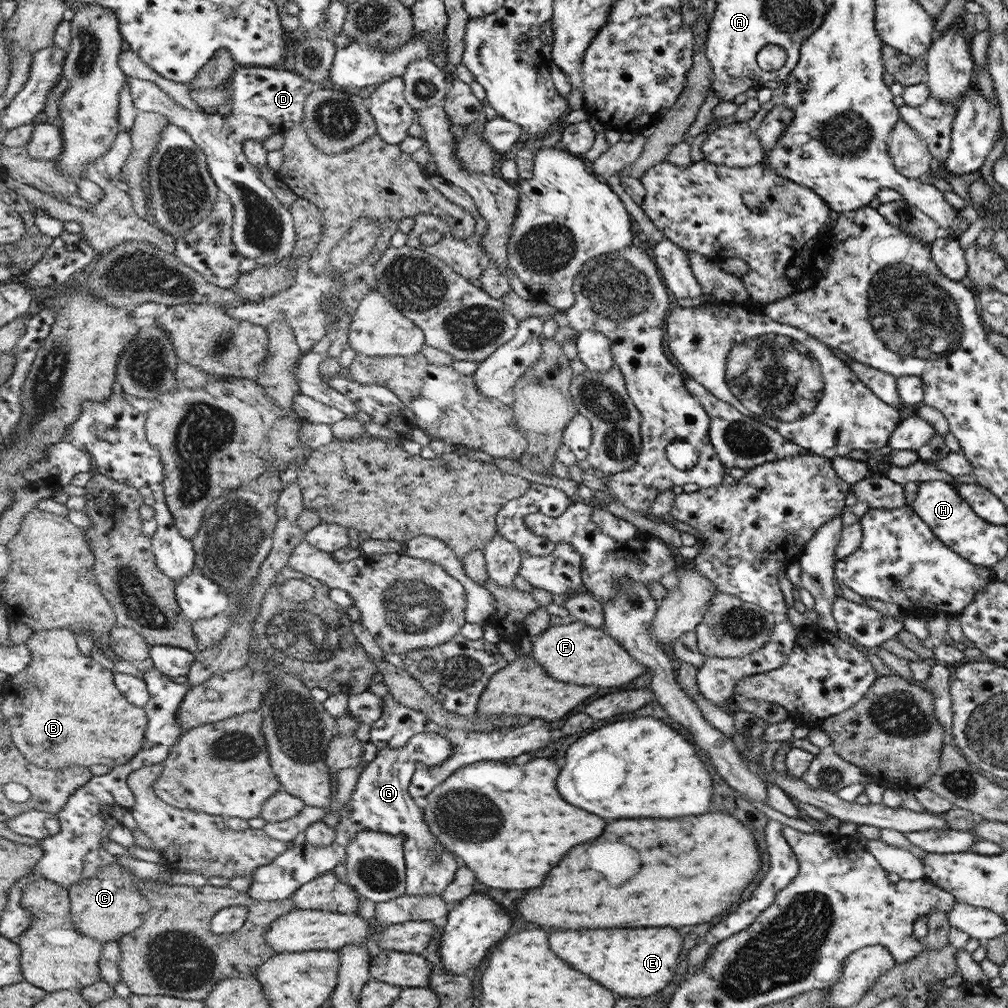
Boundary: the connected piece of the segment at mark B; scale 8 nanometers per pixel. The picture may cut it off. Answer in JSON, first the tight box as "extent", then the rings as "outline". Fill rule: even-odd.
{"extent":[1,629,149,770],"outline":[[[55,629],[36,632],[34,638],[29,640],[28,646],[32,651],[34,660],[32,664],[20,674],[10,676],[10,679],[4,683],[2,694],[4,695],[4,704],[1,710],[7,717],[8,724],[11,725],[14,742],[20,747],[20,750],[26,755],[30,762],[37,763],[42,767],[58,770],[69,765],[77,766],[96,766],[96,764],[106,764],[109,767],[125,765],[140,749],[145,742],[145,730],[148,728],[149,717],[143,707],[134,706],[126,695],[119,689],[115,679],[114,670],[106,668],[100,657],[93,658],[80,650],[78,644],[78,635],[67,629]]]}

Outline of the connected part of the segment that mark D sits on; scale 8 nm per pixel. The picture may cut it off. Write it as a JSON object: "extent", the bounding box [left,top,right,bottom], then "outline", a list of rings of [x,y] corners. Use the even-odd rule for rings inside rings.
{"extent":[128,67,317,267],"outline":[[[238,67],[232,74],[232,78],[229,81],[229,84],[232,85],[235,89],[235,96],[232,100],[232,109],[233,112],[231,115],[222,116],[219,115],[217,112],[214,114],[206,114],[204,111],[198,110],[197,106],[191,105],[189,107],[182,106],[176,101],[172,100],[170,96],[166,95],[166,92],[162,90],[162,88],[158,87],[157,84],[154,82],[150,82],[149,80],[140,80],[140,78],[128,78],[128,87],[130,87],[130,95],[132,96],[132,101],[134,101],[134,106],[137,108],[138,112],[159,112],[166,116],[170,123],[179,126],[180,128],[184,129],[192,138],[193,141],[201,148],[202,152],[204,152],[207,167],[209,168],[209,173],[211,177],[215,180],[216,186],[224,192],[224,194],[228,195],[230,202],[233,203],[233,209],[236,211],[233,214],[233,243],[234,246],[237,248],[237,251],[245,258],[253,258],[256,260],[258,266],[265,267],[266,265],[273,265],[275,262],[281,261],[281,258],[287,257],[293,253],[293,248],[296,242],[296,233],[294,228],[294,223],[292,220],[292,215],[290,215],[290,209],[288,206],[283,205],[276,199],[272,191],[266,187],[266,184],[260,179],[259,172],[257,168],[254,168],[250,162],[246,159],[244,155],[244,144],[245,140],[255,140],[258,142],[263,142],[266,140],[271,134],[278,134],[284,133],[288,129],[291,129],[294,125],[302,122],[303,117],[305,116],[305,102],[306,98],[309,97],[310,94],[314,93],[317,90],[317,86],[312,83],[308,82],[306,79],[301,79],[296,72],[294,72],[291,67]]]}

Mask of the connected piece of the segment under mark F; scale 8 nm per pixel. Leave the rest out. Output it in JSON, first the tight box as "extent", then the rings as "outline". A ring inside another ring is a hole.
{"extent":[531,619,648,687],"outline":[[[575,619],[548,627],[542,635],[535,637],[531,650],[531,657],[541,664],[552,678],[580,686],[627,687],[634,678],[648,671],[647,666],[638,662],[603,628],[594,628]]]}

